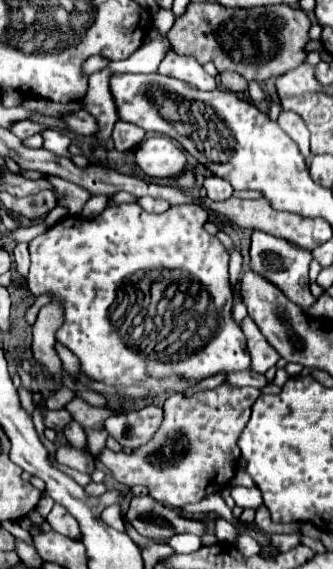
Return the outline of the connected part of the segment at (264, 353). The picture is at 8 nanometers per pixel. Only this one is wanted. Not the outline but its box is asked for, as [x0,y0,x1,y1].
[242,317,280,373]

